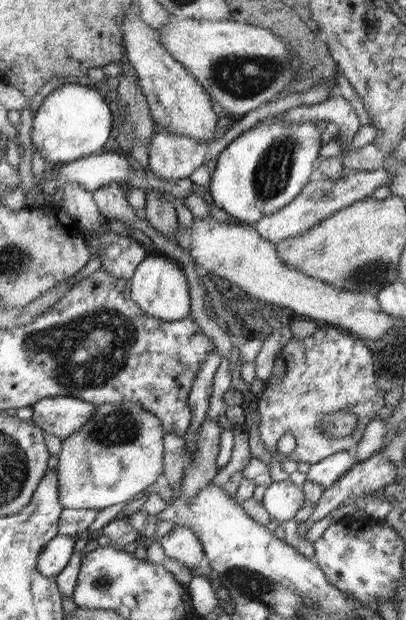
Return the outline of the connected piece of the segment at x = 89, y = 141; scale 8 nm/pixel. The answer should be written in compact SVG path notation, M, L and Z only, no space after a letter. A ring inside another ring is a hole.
M63 83L54 89L54 91L51 91L46 96L46 99L42 100L40 107L37 107L34 111L31 144L36 145L40 156L46 162L71 163L76 159L83 159L93 154L102 154L104 145L110 139L110 135L112 135L112 125L114 125L114 117L110 110L109 101L101 93L98 85Z

